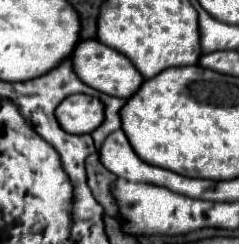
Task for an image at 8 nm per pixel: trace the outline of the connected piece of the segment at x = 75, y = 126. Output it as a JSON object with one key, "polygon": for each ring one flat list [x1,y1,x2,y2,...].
{"polygon":[[73,94,59,104,59,108,55,110,55,116,65,132,89,134,95,128,99,128,101,122,105,120,103,112,105,112,105,106,99,98]]}

